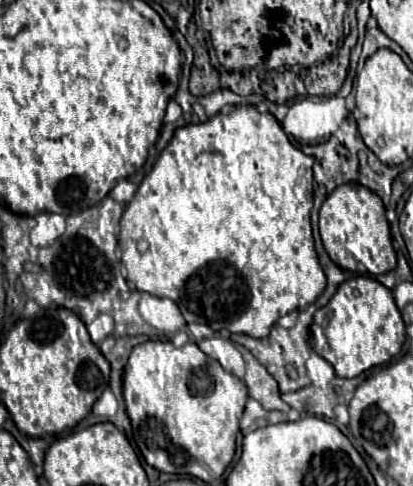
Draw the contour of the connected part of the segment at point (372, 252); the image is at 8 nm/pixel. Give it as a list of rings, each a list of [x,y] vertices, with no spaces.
[[[343,184],[327,196],[319,212],[319,232],[329,258],[347,274],[379,276],[397,266],[385,206],[379,196],[361,184]]]

